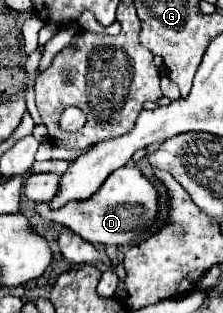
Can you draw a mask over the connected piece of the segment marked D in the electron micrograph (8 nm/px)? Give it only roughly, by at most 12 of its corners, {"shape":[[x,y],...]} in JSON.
{"shape":[[119,168],[47,220],[91,244],[129,246],[159,218],[159,192]]}

